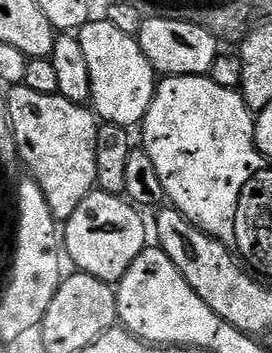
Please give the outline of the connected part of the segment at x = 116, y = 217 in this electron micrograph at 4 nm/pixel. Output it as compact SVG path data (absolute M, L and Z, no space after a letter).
M92 190L87 193L87 197L82 200L77 208L73 210L72 214L65 223L62 225L63 228L63 240L61 236L61 244L67 247L67 256L69 259L75 263L74 267L81 272L87 272L91 276L96 276L97 278L101 278L102 280L108 282L117 282L119 279L123 277L123 271L129 267L129 265L133 262L133 258L137 258L137 254L142 250L145 246L145 240L143 240L143 228L139 225L139 216L134 212L136 209L132 207L130 203L122 195L113 193L113 192L104 192L102 190Z

